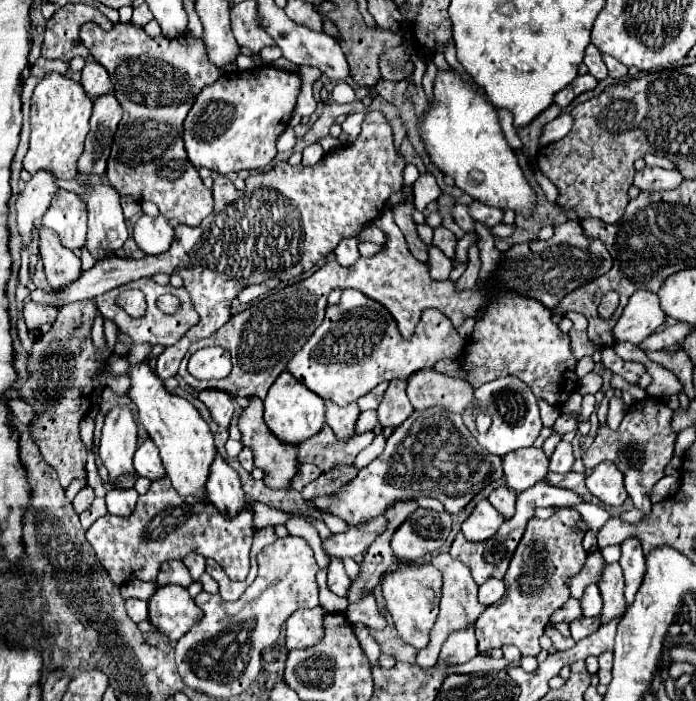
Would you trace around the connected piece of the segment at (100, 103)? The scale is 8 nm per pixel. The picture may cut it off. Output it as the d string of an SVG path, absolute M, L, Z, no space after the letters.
M99 96L93 106L93 116L91 116L91 132L87 134L85 140L85 152L77 160L77 170L81 174L105 174L109 150L111 150L111 140L115 134L115 128L121 120L123 110L119 108L119 102L115 96Z

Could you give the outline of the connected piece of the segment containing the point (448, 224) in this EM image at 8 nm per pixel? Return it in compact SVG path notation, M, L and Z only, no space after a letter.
M441 194L439 200L437 200L437 206L439 206L439 214L441 214L441 226L445 226L447 230L451 230L453 234L457 234L457 240L465 234L457 224L455 220L451 218L451 208L453 208L455 200L449 196L449 194Z

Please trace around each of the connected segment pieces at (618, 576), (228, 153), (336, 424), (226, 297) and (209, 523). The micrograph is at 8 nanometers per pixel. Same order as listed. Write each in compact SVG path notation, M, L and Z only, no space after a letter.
M617 562L615 564L605 564L603 576L601 576L597 586L599 586L601 596L603 596L601 618L603 618L603 624L605 624L607 620L619 618L625 612L625 598L623 598L625 582L623 582L621 566Z
M261 66L247 72L229 72L221 74L219 80L207 88L203 88L185 120L185 148L189 160L195 168L209 168L217 174L231 174L239 170L259 170L271 164L277 154L275 142L279 134L287 128L297 94L301 90L301 80L293 72L285 72L273 66Z
M327 402L327 424L333 428L339 440L349 440L355 436L355 424L359 414L361 410L357 404L349 404L347 408L341 408L337 404Z
M367 112L357 140L349 148L327 152L315 166L291 166L279 162L269 172L251 174L243 196L227 176L215 176L213 212L199 226L179 224L175 228L173 246L167 252L145 256L141 260L117 256L101 260L61 290L33 290L31 300L59 308L71 302L97 298L107 290L155 272L179 274L201 320L183 336L183 340L179 340L179 344L165 348L157 358L157 376L161 380L171 378L177 374L187 348L193 342L211 336L231 318L231 300L237 298L243 288L269 278L281 282L297 278L331 254L343 238L357 236L365 224L381 216L387 198L403 186L403 166L405 162L393 146L389 122L381 112Z
M169 478L151 484L149 492L139 496L131 516L105 514L87 530L87 542L93 546L95 556L107 570L115 586L131 580L155 582L159 564L169 560L183 560L183 556L197 552L213 558L231 580L245 580L249 574L249 548L253 514L243 510L235 520L227 520L213 504L199 504L195 496L179 496Z

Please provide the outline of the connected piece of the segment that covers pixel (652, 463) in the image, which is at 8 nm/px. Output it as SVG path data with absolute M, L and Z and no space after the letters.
M645 396L629 408L617 430L611 430L609 426L599 426L597 438L581 458L587 470L595 468L601 462L613 462L625 476L623 482L629 498L633 500L635 508L641 508L645 512L645 516L649 516L651 512L649 492L655 486L655 482L659 482L665 476L665 466L673 458L677 434L671 430L671 420L673 410L663 400Z

